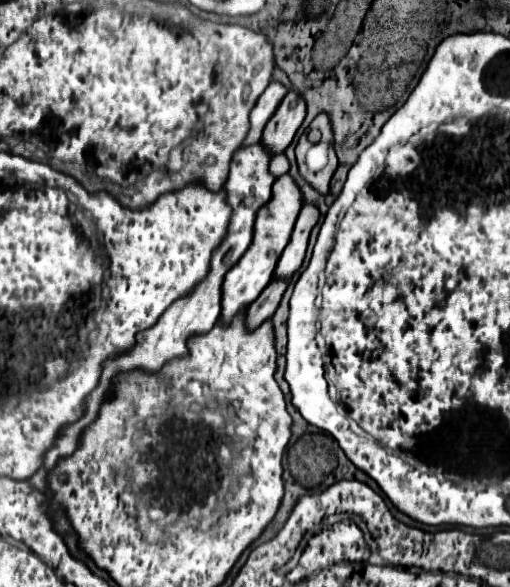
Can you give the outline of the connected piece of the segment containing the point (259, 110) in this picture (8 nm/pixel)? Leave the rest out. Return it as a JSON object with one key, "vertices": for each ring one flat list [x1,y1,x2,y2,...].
{"vertices":[[270,81,270,85,260,95,260,99,256,101,256,105,250,113,250,131,248,131,244,145,254,145,262,139,262,131,264,131,266,123,270,121,270,117,274,115,274,111,278,109,278,105,282,103,286,93,288,93,288,89,280,81]]}

